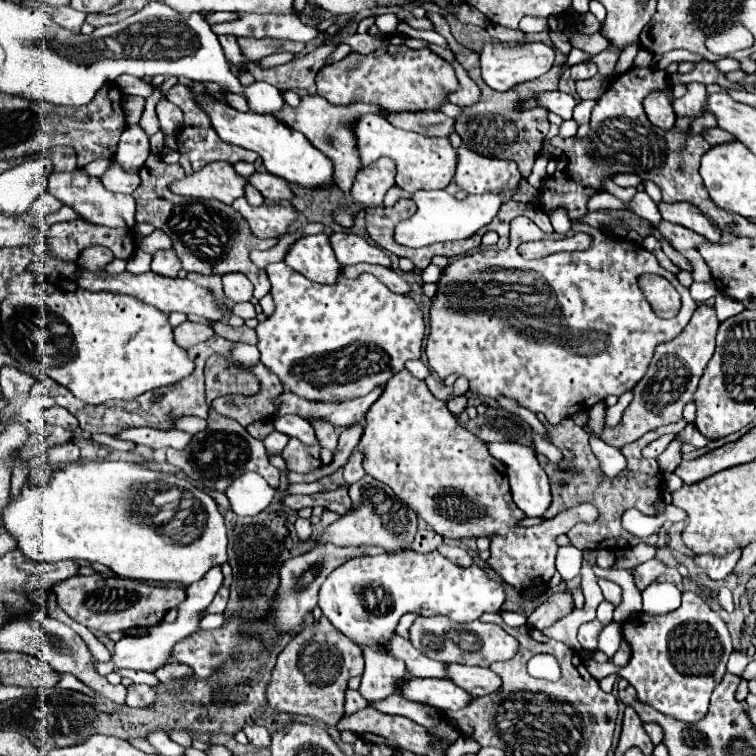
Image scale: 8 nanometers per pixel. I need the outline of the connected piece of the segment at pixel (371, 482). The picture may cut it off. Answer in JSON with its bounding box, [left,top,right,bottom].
[317,475,417,553]

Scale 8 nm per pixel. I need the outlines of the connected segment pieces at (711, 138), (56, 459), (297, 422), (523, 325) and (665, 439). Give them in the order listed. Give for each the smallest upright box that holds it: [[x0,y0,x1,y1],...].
[[703,127,735,147],[47,441,79,467],[273,415,317,445],[427,217,697,423],[643,435,675,457]]

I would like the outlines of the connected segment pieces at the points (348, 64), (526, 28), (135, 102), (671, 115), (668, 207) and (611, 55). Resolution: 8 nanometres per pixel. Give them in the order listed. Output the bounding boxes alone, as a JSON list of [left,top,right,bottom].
[[315,45,459,111],[519,16,548,33],[123,95,145,125],[643,91,677,131],[659,203,721,241],[591,47,619,77]]

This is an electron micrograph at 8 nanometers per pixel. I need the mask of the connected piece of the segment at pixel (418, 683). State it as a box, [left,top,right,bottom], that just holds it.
[401,679,475,711]

